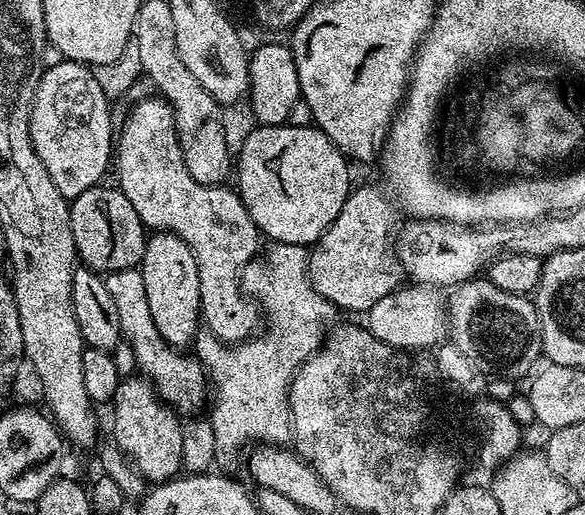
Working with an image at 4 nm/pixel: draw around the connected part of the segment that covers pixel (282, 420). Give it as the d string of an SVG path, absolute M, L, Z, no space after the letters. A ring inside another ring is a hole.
M277 242L268 247L267 255L265 250L262 257L252 260L241 275L241 289L244 295L254 300L257 306L259 301L260 308L267 313L267 331L260 338L252 336L244 341L228 344L213 331L203 328L193 343L194 357L203 365L213 387L215 407L209 413L209 419L216 436L215 456L220 467L233 465L239 450L246 451L252 444L283 448L292 441L289 404L291 380L295 376L295 371L323 345L329 327L336 321L334 320L337 315L336 307L325 296L319 295L311 282L311 275L308 274L308 247L284 242Z

